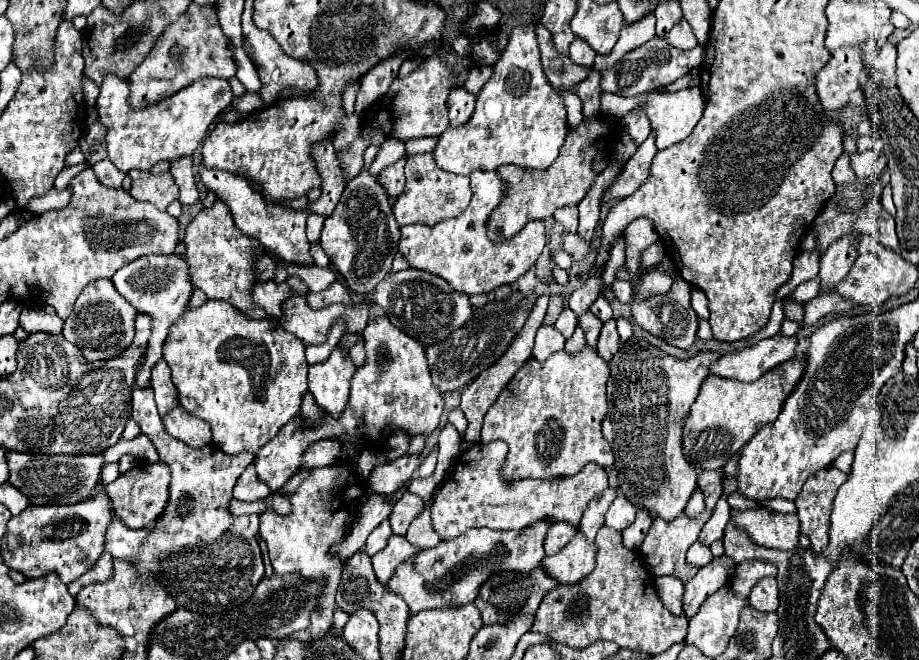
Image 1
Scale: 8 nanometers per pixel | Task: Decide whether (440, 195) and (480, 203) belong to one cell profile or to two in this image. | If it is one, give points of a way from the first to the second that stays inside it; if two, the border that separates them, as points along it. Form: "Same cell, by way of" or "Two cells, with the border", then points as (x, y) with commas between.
Two cells, with the border (413, 224), (434, 226), (439, 222), (443, 222), (443, 220), (450, 220), (464, 212), (472, 198), (469, 177)

